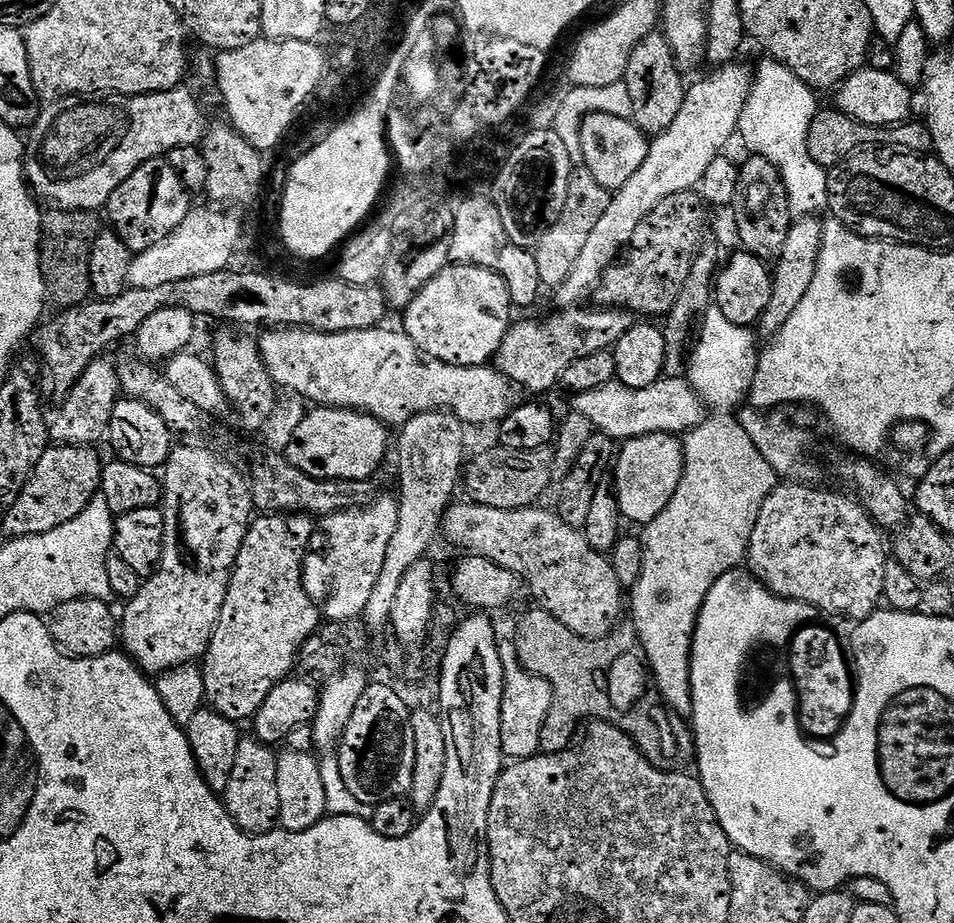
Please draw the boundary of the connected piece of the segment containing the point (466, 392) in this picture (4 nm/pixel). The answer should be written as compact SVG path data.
M280 326L275 330L264 330L258 336L260 357L275 382L277 389L289 388L305 396L316 406L326 408L353 408L364 412L385 426L401 426L412 416L423 412L443 410L451 413L463 425L494 422L507 418L518 403L517 389L495 366L450 366L446 362L430 360L414 346L414 342L403 330L391 332L388 326L370 330L349 332L321 332L299 326Z

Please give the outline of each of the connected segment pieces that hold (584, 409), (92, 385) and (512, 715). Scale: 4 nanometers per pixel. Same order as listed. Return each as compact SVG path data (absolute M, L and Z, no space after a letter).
M662 378L650 386L642 386L642 390L613 382L598 386L598 390L575 393L574 400L575 412L590 418L595 431L604 432L617 442L659 432L687 434L706 418L704 401L684 378Z
M97 358L78 378L72 389L63 397L64 405L56 417L51 417L48 425L48 438L56 446L96 446L99 440L109 435L113 425L112 415L117 400L121 399L120 380L117 378L117 365L108 358Z
M501 639L499 645L504 671L504 697L500 711L502 750L509 761L515 762L525 760L540 752L542 722L546 722L546 714L550 714L552 705L552 683L546 678L534 675L522 666L518 658L515 639Z

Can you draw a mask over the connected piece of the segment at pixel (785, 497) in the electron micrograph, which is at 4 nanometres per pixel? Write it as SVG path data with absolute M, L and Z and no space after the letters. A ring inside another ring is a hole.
M780 482L772 489L748 543L747 567L775 596L797 600L817 613L833 612L851 622L865 620L881 607L884 594L886 559L881 529L851 495L812 487L816 486L808 482Z

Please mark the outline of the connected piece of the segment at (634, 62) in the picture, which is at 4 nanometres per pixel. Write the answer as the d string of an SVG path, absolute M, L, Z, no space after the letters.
M659 31L650 33L642 38L642 42L638 42L638 46L634 46L634 54L630 54L623 68L622 83L628 87L627 103L632 104L632 123L644 134L665 132L674 118L678 118L678 110L682 110L686 91L685 77L676 65L670 42Z

